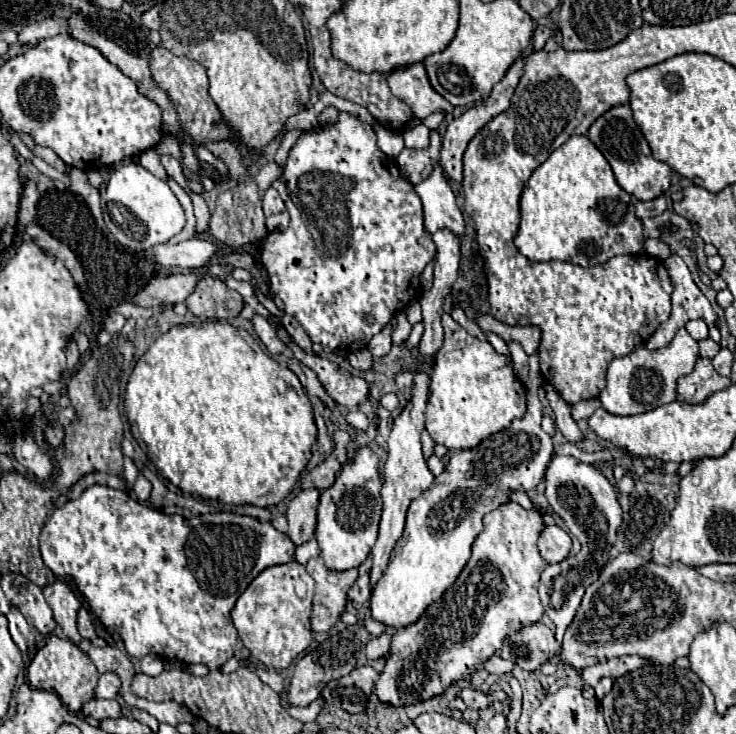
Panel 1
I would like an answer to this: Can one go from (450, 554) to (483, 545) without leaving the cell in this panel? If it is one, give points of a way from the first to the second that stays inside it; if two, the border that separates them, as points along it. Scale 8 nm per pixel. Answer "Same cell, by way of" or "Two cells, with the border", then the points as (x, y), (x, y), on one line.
Two cells, with the border (455, 582), (470, 559), (473, 541), (482, 531), (483, 518)

